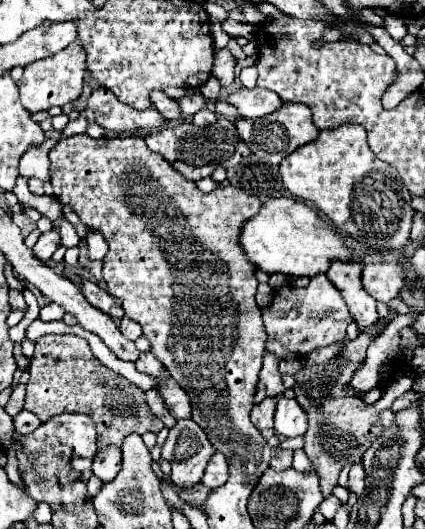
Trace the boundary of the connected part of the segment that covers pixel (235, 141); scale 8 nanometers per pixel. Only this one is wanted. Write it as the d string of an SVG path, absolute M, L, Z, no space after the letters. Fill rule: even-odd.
M222 116L212 126L206 128L200 128L192 122L184 122L176 128L152 132L144 140L150 150L162 154L172 164L172 168L176 168L176 172L180 172L186 180L192 182L198 182L200 178L208 178L218 166L228 170L250 154L248 144L244 144L244 140L240 140L240 134L236 132L236 124Z

